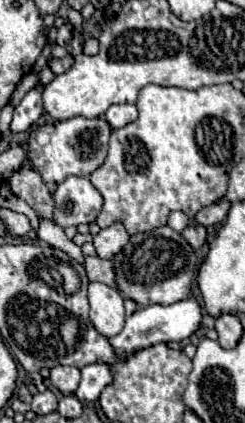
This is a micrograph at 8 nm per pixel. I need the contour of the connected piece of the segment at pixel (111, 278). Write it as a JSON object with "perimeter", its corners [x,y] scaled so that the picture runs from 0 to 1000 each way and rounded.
{"perimeter":[[[363,605],[347,615],[347,638],[355,638],[367,667],[420,667],[469,681],[469,638],[461,638],[453,615]]]}

